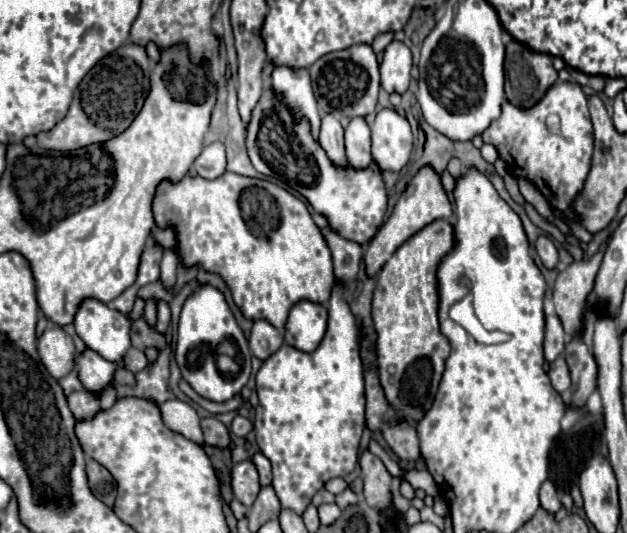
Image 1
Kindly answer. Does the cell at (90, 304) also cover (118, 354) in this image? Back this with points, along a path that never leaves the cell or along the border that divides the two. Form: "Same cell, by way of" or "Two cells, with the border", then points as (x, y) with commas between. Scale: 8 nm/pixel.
Same cell, by way of (103, 316), (98, 342)

